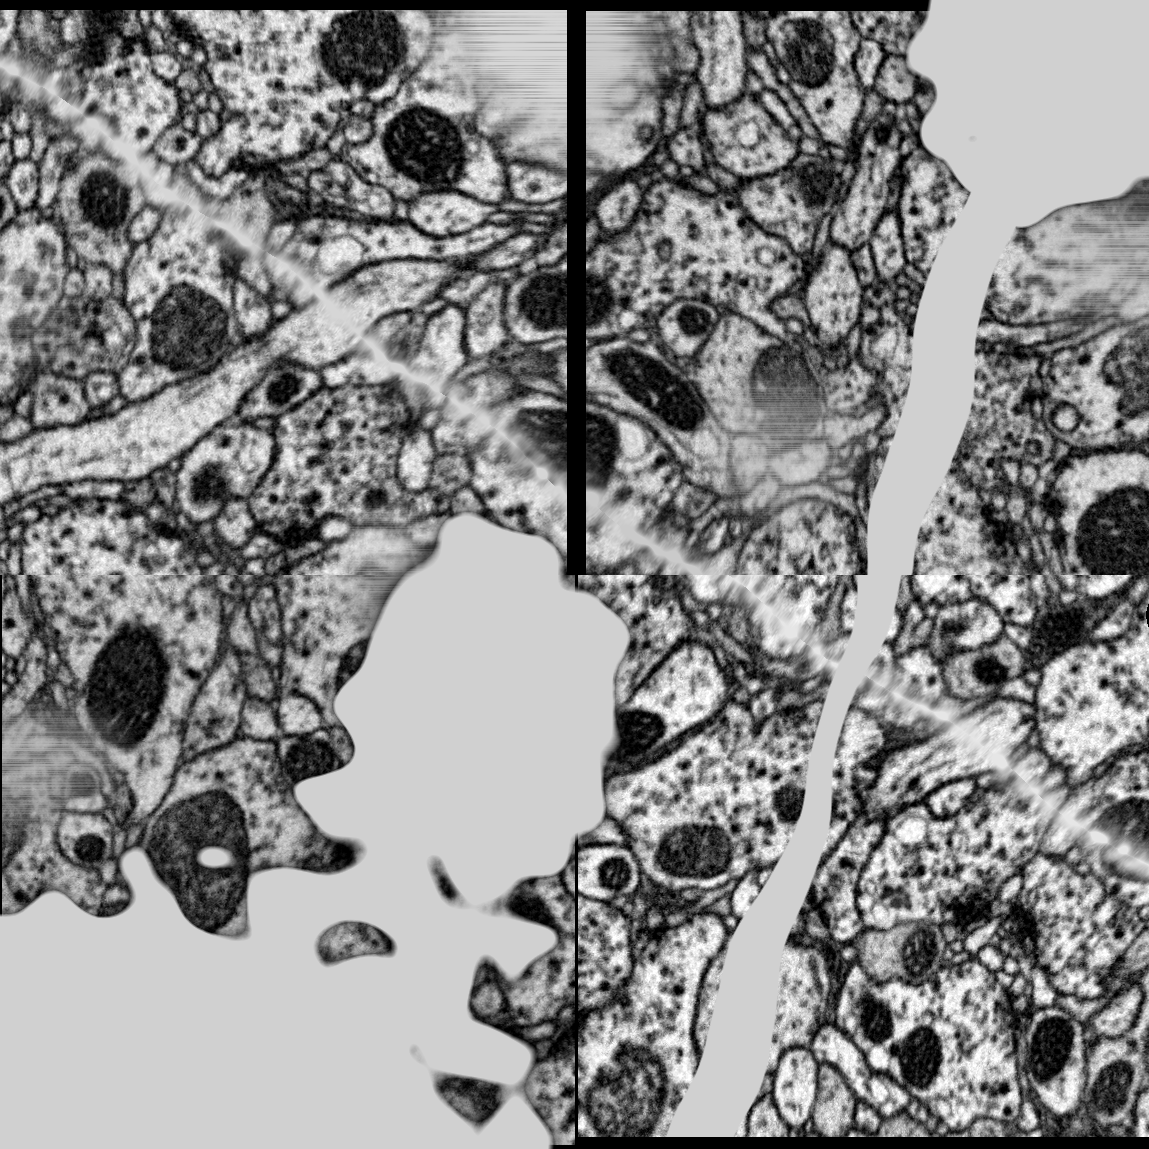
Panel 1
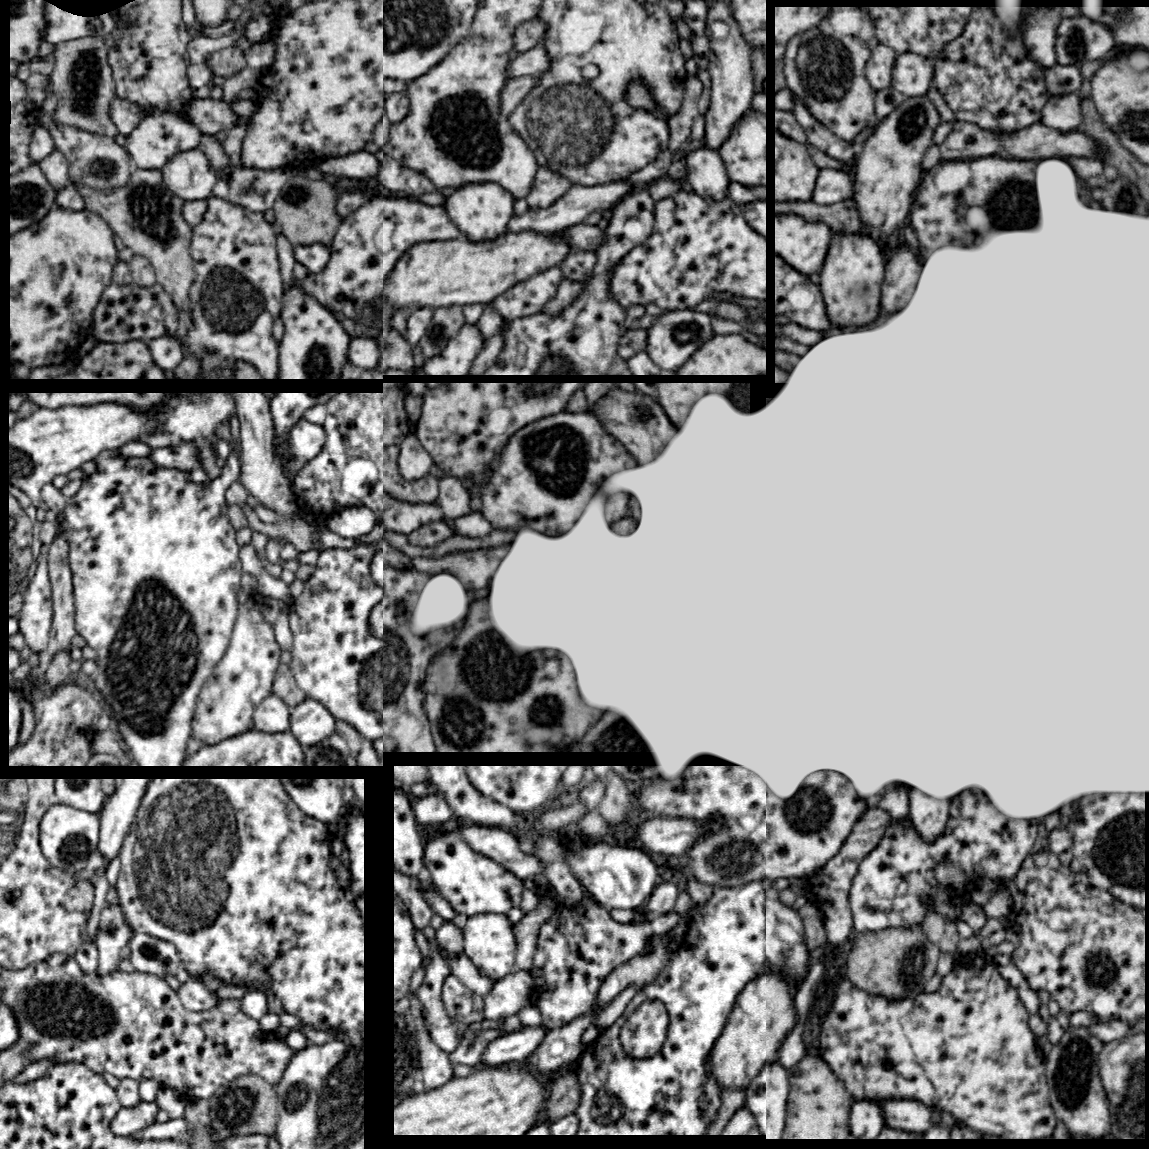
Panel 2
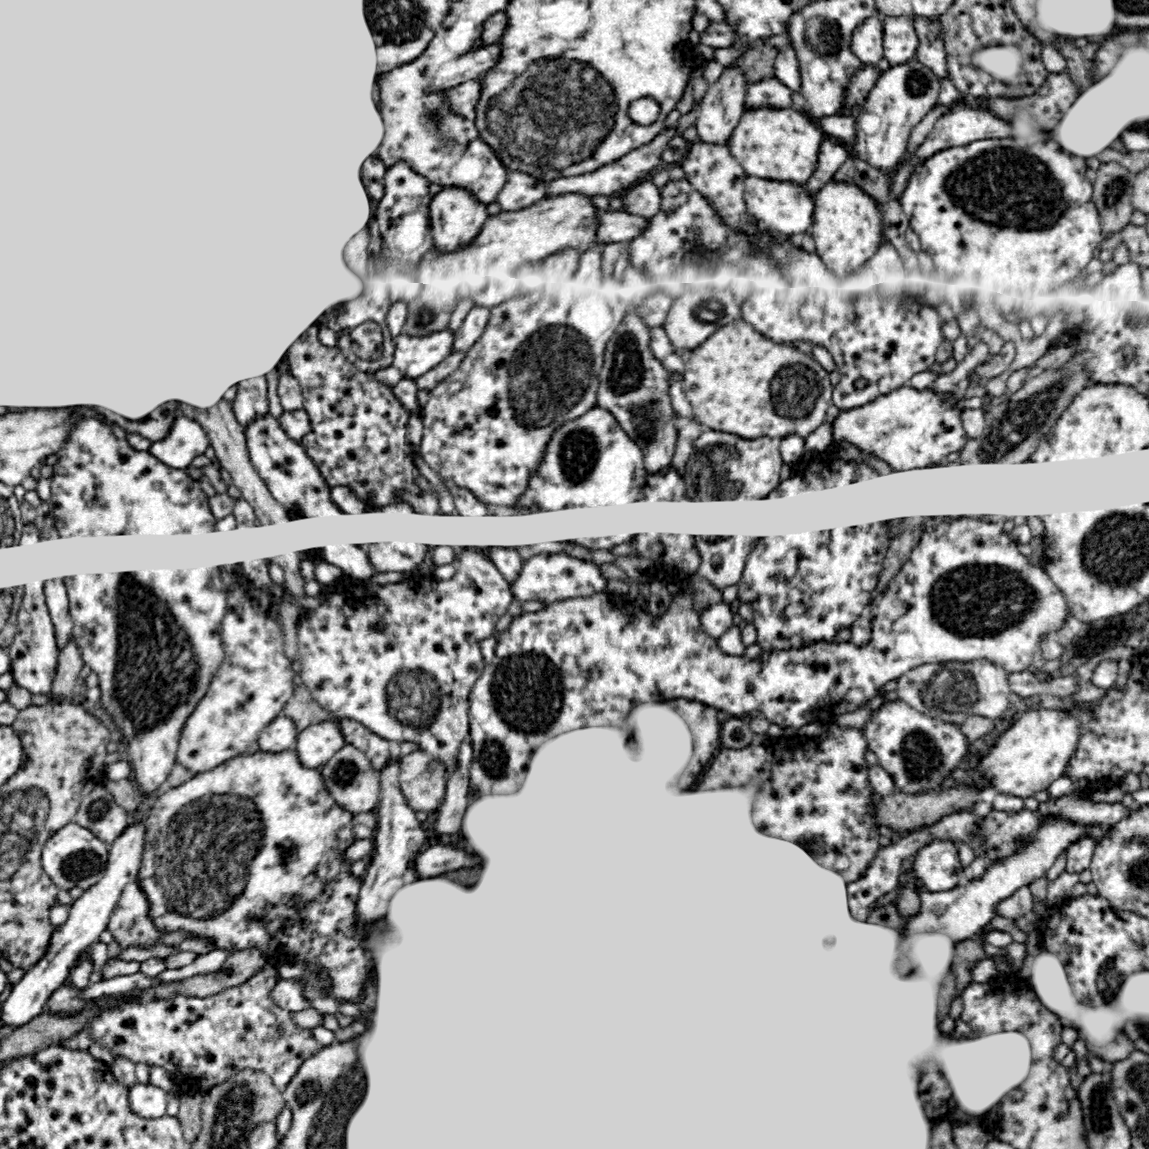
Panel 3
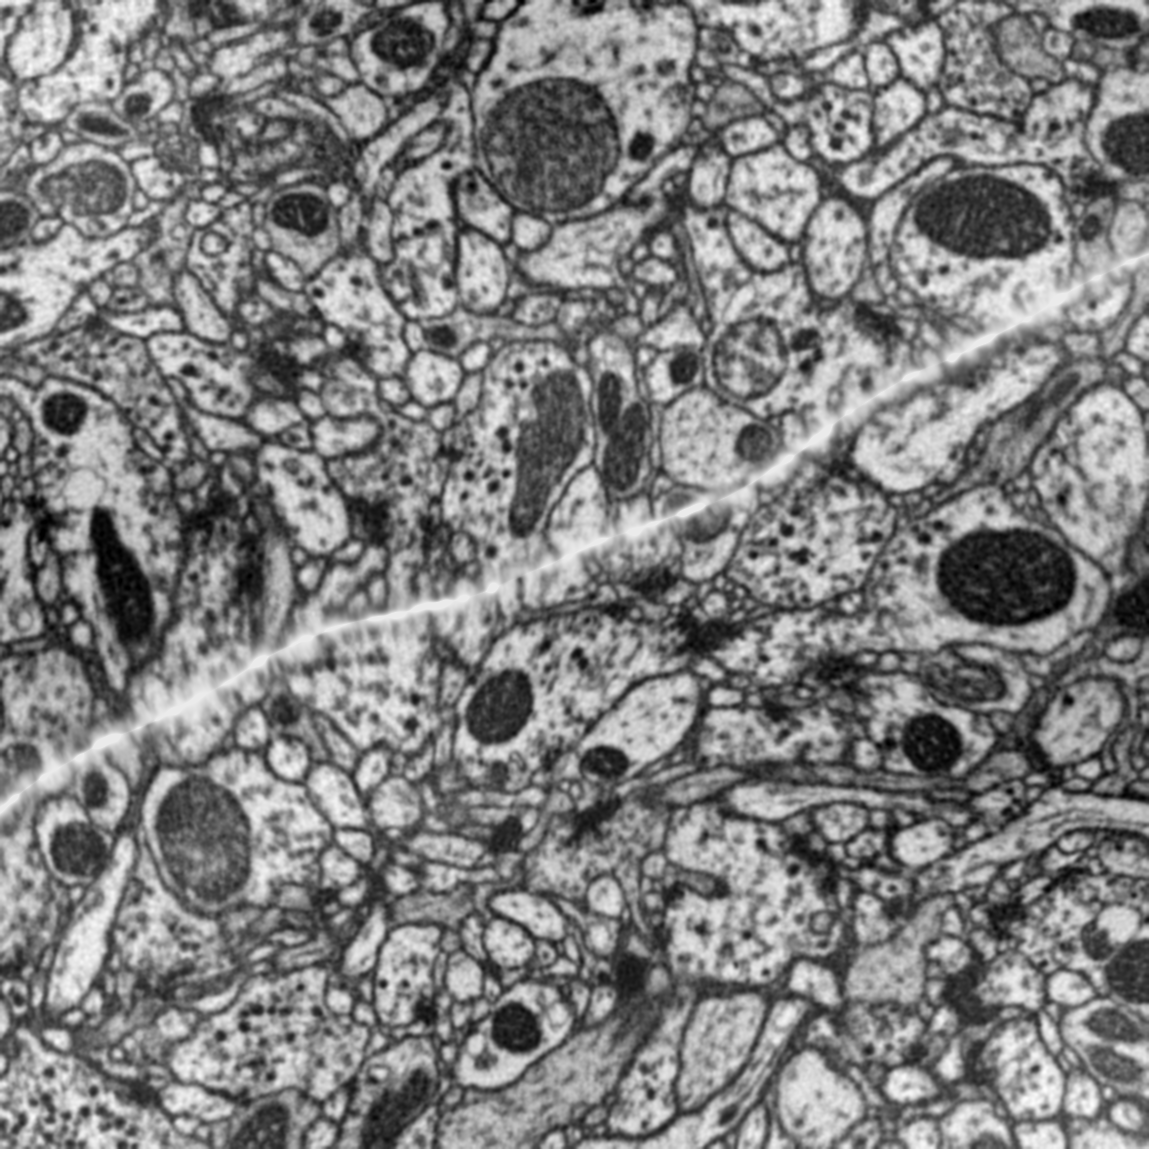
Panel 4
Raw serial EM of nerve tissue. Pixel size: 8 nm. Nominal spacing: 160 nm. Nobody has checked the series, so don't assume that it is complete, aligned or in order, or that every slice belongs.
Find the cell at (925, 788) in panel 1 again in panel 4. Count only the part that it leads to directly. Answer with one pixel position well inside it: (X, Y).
(1082, 718)

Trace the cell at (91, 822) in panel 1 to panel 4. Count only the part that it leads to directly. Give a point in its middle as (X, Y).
(72, 849)

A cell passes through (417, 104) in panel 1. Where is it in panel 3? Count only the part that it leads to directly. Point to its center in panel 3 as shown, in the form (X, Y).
(413, 128)

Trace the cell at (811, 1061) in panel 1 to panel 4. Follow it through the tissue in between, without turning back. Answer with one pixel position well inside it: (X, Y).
(752, 1132)

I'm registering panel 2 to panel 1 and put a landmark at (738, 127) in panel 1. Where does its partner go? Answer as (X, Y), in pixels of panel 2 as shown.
(743, 129)

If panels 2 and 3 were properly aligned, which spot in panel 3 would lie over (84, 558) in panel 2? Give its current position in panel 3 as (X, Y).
(76, 582)

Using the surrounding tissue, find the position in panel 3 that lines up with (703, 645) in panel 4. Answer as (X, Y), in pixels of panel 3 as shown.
(720, 676)

